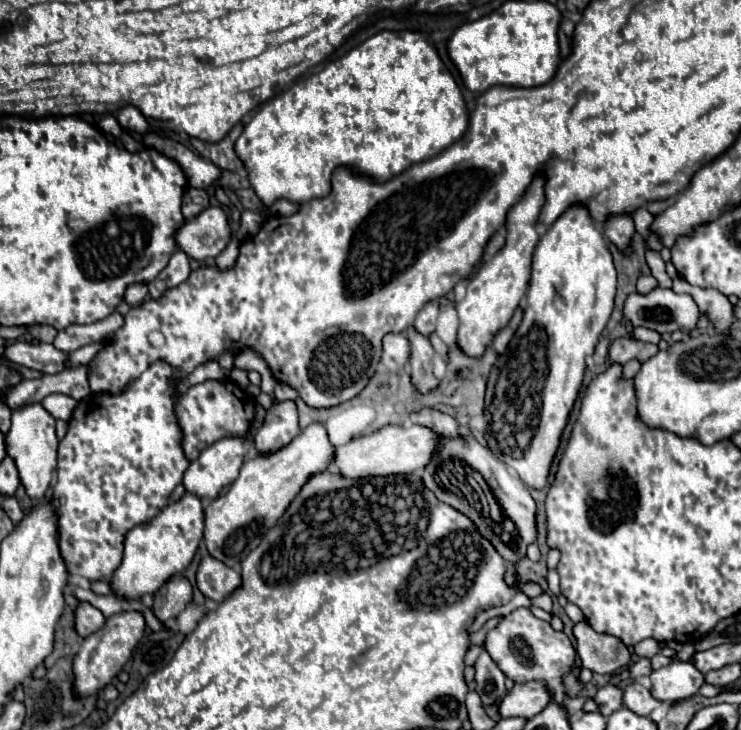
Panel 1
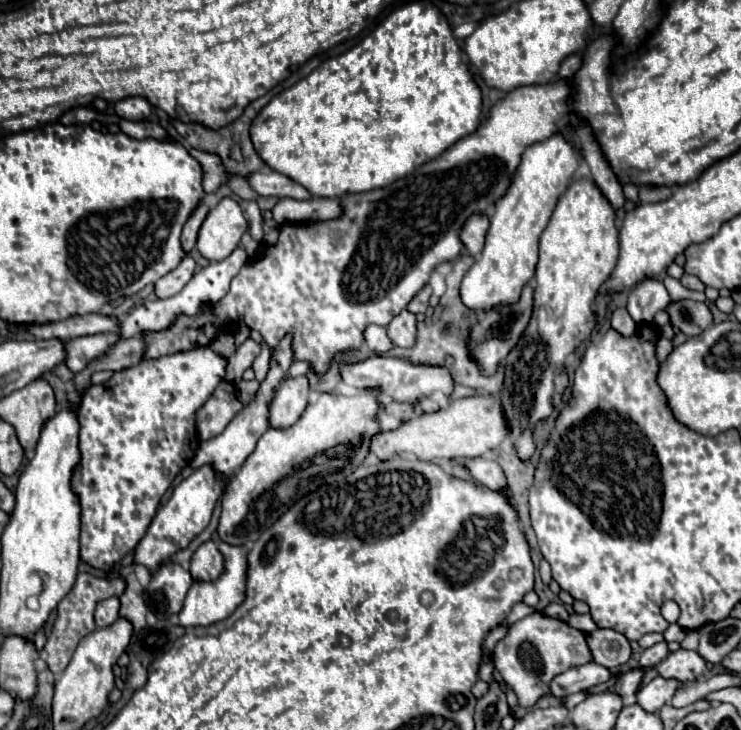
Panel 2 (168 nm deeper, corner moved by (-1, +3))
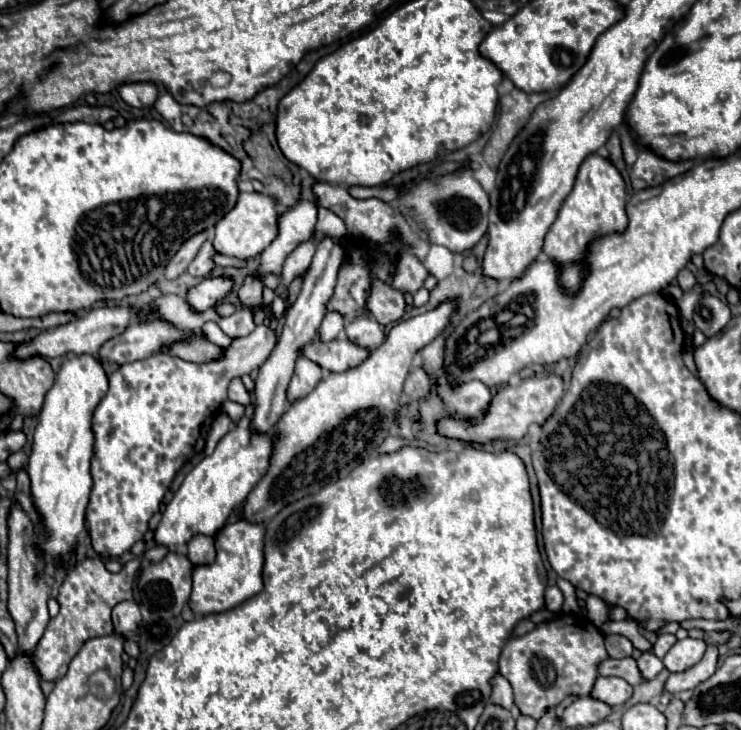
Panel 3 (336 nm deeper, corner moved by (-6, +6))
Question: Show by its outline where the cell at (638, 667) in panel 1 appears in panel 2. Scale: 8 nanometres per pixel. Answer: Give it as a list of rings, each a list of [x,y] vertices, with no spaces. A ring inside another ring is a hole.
[[[661,641],[661,643],[657,643],[657,645],[653,645],[653,647],[649,647],[649,649],[643,651],[643,655],[639,659],[639,665],[641,667],[647,667],[647,669],[649,667],[655,667],[655,665],[659,665],[667,657],[667,653],[669,653],[667,643]]]

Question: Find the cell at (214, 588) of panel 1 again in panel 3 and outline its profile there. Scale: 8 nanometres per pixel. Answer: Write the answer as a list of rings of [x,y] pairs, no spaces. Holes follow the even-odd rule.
[[[196,534],[188,542],[188,558],[192,564],[212,564],[216,560],[216,548],[214,548],[214,538]]]

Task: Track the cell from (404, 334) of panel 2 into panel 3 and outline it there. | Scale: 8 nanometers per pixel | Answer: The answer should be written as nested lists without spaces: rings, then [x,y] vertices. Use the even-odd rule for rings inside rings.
[[[376,282],[376,290],[372,290],[372,298],[368,298],[368,310],[374,320],[386,326],[404,318],[406,300],[392,286],[384,286],[382,282]]]

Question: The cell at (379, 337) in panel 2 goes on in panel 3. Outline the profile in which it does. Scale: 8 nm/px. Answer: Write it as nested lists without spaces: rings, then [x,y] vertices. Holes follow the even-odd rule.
[[[368,316],[354,318],[346,326],[346,334],[352,342],[356,342],[358,346],[364,346],[364,348],[376,348],[386,338],[384,328],[374,318],[368,318]]]

